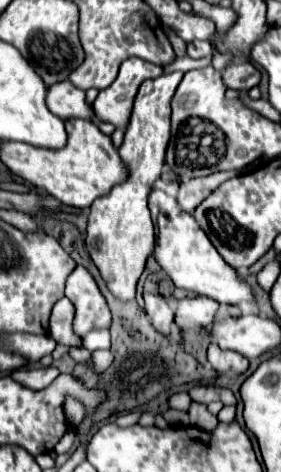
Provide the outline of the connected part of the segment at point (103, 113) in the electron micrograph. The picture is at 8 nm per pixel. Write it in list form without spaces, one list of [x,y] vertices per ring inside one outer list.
[[[128,58],[120,66],[120,74],[108,88],[100,90],[94,102],[94,114],[100,122],[110,122],[116,128],[126,128],[130,122],[132,102],[140,84],[160,76],[164,70],[142,58]]]

